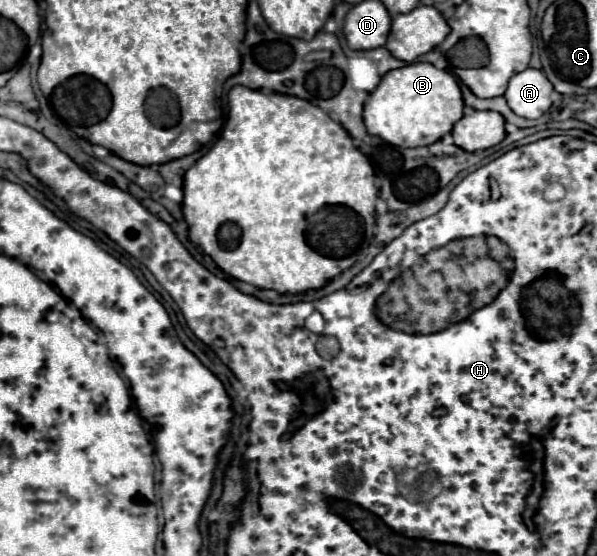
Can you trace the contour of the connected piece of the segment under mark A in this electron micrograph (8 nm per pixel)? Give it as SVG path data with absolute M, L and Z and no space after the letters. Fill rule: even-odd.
M528 67L510 79L504 97L516 115L524 119L538 119L550 109L552 93L554 87L546 75L538 69Z

